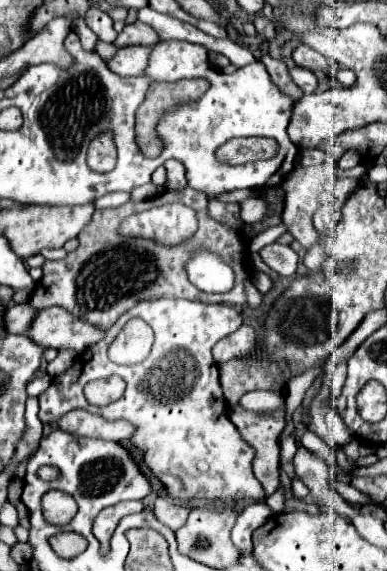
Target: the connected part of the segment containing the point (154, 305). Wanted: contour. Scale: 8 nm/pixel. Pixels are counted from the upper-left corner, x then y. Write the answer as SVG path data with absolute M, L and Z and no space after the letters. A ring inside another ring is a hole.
M187 299L141 301L139 305L129 309L123 317L117 319L117 323L107 331L107 337L99 341L99 345L93 345L93 349L87 349L83 355L75 357L71 369L67 369L63 377L55 377L51 387L39 395L39 407L41 407L39 419L43 423L55 423L61 415L65 415L71 409L85 409L89 413L103 415L105 419L127 419L133 425L137 425L137 431L131 437L131 443L145 453L145 463L149 465L149 469L163 481L167 491L179 501L191 503L193 497L213 505L229 505L233 501L265 501L263 487L255 479L251 469L253 449L241 439L237 427L227 417L227 405L223 401L223 393L219 393L217 363L213 361L213 353L211 353L215 343L227 337L229 333L233 333L235 329L239 329L241 323L243 323L241 311L235 309L233 305L209 305L209 303L187 301ZM133 317L143 319L153 329L155 333L153 349L143 363L135 363L135 365L113 363L107 355L107 349L115 341L117 333L125 327L125 323ZM111 375L119 375L125 379L127 389L123 397L105 407L91 405L83 395L83 387L93 379L103 379Z

